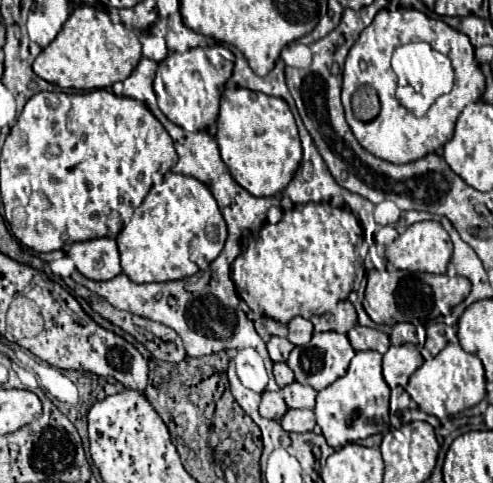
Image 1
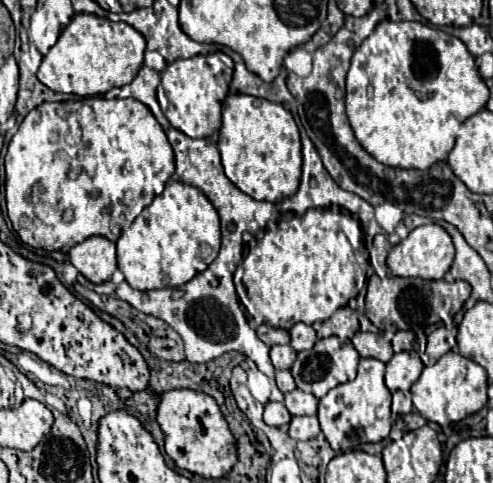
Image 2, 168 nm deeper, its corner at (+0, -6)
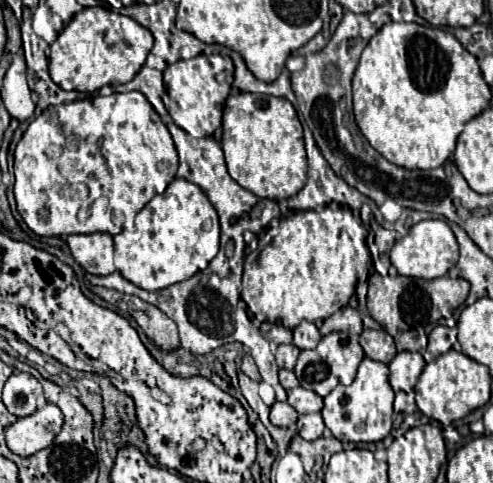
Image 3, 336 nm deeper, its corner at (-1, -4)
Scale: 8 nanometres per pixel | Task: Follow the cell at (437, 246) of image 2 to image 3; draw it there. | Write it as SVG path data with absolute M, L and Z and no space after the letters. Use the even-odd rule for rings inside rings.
M428 219L416 223L408 235L404 235L400 241L390 250L390 262L401 276L420 277L420 279L436 279L448 273L448 269L458 261L458 243L442 219Z

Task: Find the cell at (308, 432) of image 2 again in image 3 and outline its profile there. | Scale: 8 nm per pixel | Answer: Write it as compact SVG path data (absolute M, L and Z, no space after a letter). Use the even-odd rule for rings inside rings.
M310 413L310 415L300 415L298 417L298 435L302 439L318 439L322 437L322 431L324 431L324 421L322 421L322 415L320 413Z

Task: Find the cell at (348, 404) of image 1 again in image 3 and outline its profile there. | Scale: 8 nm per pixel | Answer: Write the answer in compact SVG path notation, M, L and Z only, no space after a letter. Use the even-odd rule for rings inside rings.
M364 357L352 385L336 385L324 397L324 425L340 443L376 443L390 435L394 391L388 383L388 367Z

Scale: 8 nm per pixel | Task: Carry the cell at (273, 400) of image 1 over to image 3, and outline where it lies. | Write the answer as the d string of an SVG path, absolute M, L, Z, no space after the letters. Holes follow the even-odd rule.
M274 403L270 407L270 421L278 427L290 427L298 419L298 413L288 403Z

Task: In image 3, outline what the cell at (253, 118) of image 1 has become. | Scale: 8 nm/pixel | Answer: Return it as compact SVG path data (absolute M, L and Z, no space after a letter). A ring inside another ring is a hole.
M236 93L226 99L222 149L230 177L258 197L272 201L296 195L306 183L306 151L296 109L282 97Z

